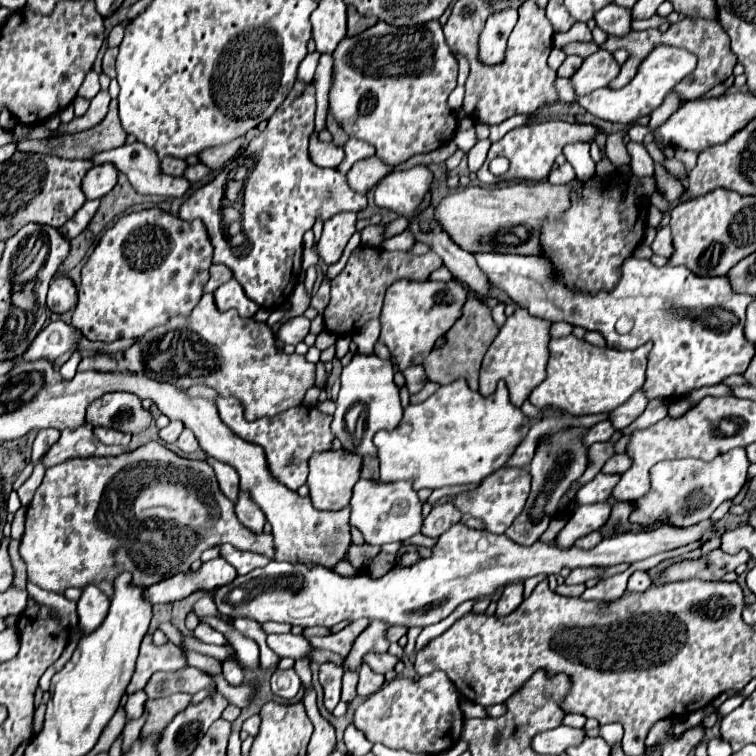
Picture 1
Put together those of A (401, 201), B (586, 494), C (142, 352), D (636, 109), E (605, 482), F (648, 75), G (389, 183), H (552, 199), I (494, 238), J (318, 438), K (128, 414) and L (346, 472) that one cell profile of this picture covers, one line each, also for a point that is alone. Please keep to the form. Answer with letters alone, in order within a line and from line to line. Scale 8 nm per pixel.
A G
B E
C
D F
H I
J
K
L

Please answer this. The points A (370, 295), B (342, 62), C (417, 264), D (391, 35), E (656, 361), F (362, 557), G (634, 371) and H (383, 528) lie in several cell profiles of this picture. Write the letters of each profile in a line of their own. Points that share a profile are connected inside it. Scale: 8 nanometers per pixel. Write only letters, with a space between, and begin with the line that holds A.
A C
B D
E
F
G
H

